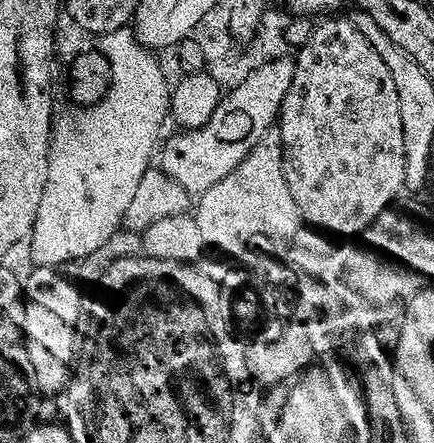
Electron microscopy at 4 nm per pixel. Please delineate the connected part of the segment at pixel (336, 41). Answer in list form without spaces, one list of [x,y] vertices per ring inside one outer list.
[[[332,17],[315,28],[309,41],[304,47],[299,48],[295,56],[296,72],[294,73],[294,85],[290,93],[286,93],[286,101],[280,110],[278,130],[280,132],[280,145],[284,148],[284,172],[286,173],[286,185],[290,185],[290,193],[294,193],[294,201],[298,201],[300,218],[309,228],[321,233],[327,233],[332,237],[359,237],[367,231],[382,213],[393,206],[392,203],[400,195],[404,182],[408,179],[408,167],[410,160],[406,157],[406,133],[402,129],[402,108],[398,102],[398,85],[394,85],[394,76],[390,69],[386,69],[386,61],[378,57],[378,49],[370,45],[366,37],[354,26],[351,18]]]

